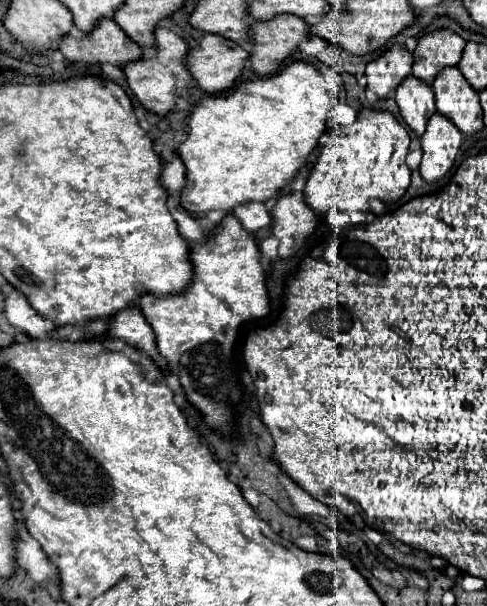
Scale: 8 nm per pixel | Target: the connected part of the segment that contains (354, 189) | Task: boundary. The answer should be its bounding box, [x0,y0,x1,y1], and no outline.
[303,109,411,223]

